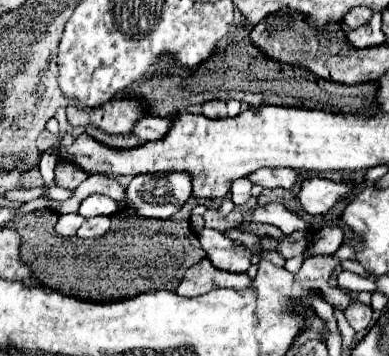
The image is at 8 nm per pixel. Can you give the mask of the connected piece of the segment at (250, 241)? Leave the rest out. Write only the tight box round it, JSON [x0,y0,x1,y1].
[222,227,262,257]

